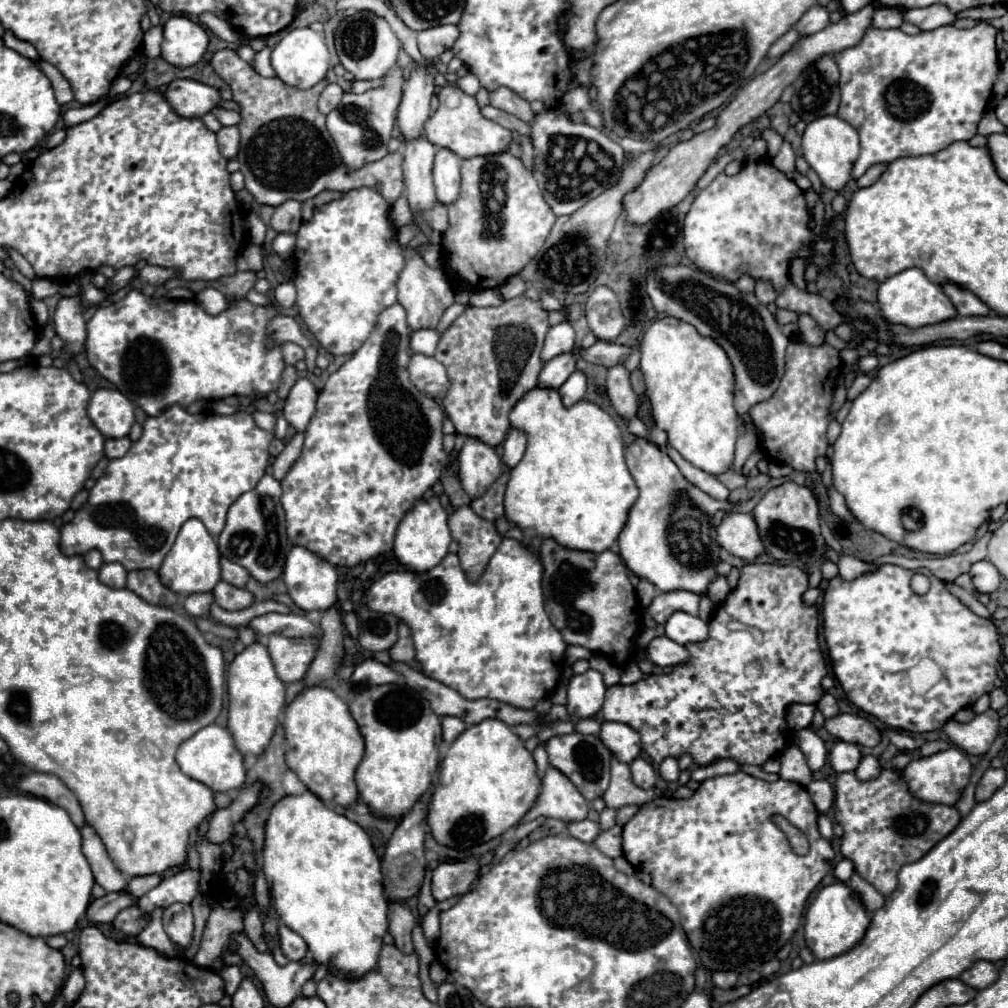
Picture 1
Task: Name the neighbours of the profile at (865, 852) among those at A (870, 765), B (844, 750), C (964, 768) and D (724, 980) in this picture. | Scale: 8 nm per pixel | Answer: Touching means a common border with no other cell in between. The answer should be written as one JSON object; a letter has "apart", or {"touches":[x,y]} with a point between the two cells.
{"A":{"touches":[866,780]},"B":{"touches":[845,771]},"C":{"touches":[918,798]},"D":"apart"}

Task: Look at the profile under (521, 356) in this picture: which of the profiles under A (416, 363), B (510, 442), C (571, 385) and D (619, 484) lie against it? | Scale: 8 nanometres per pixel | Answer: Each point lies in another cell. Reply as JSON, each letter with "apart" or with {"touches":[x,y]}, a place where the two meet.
{"A":{"touches":[446,374]},"B":{"touches":[505,436]},"C":"apart","D":{"touches":[515,403]}}

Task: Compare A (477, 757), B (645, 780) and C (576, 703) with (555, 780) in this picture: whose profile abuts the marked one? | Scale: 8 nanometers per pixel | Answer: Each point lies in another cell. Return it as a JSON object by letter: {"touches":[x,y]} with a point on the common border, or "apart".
{"A":{"touches":[534,802]},"B":"apart","C":"apart"}

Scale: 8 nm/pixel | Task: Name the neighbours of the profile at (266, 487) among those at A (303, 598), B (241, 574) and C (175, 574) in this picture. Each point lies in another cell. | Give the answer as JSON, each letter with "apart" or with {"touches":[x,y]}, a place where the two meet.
{"A":{"touches":[285,562]},"B":{"touches":[237,563]},"C":{"touches":[218,548]}}

